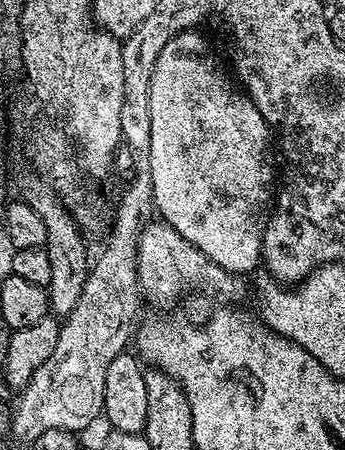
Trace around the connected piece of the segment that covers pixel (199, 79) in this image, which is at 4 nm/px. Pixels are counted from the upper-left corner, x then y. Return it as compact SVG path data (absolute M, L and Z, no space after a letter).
M198 31L176 35L160 51L150 91L150 167L157 216L180 231L188 243L204 251L226 273L241 275L259 268L262 260L264 221L258 216L267 212L272 201L272 189L266 186L268 126L258 108L227 73Z

